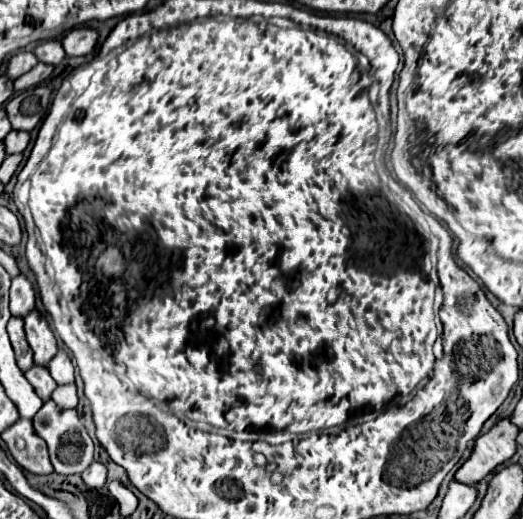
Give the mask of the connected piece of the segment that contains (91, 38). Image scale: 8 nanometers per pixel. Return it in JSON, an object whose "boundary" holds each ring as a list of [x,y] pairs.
{"boundary":[[[77,28],[71,30],[65,38],[63,38],[63,48],[67,52],[67,56],[85,56],[91,54],[97,46],[99,40],[99,32],[93,28]]]}

